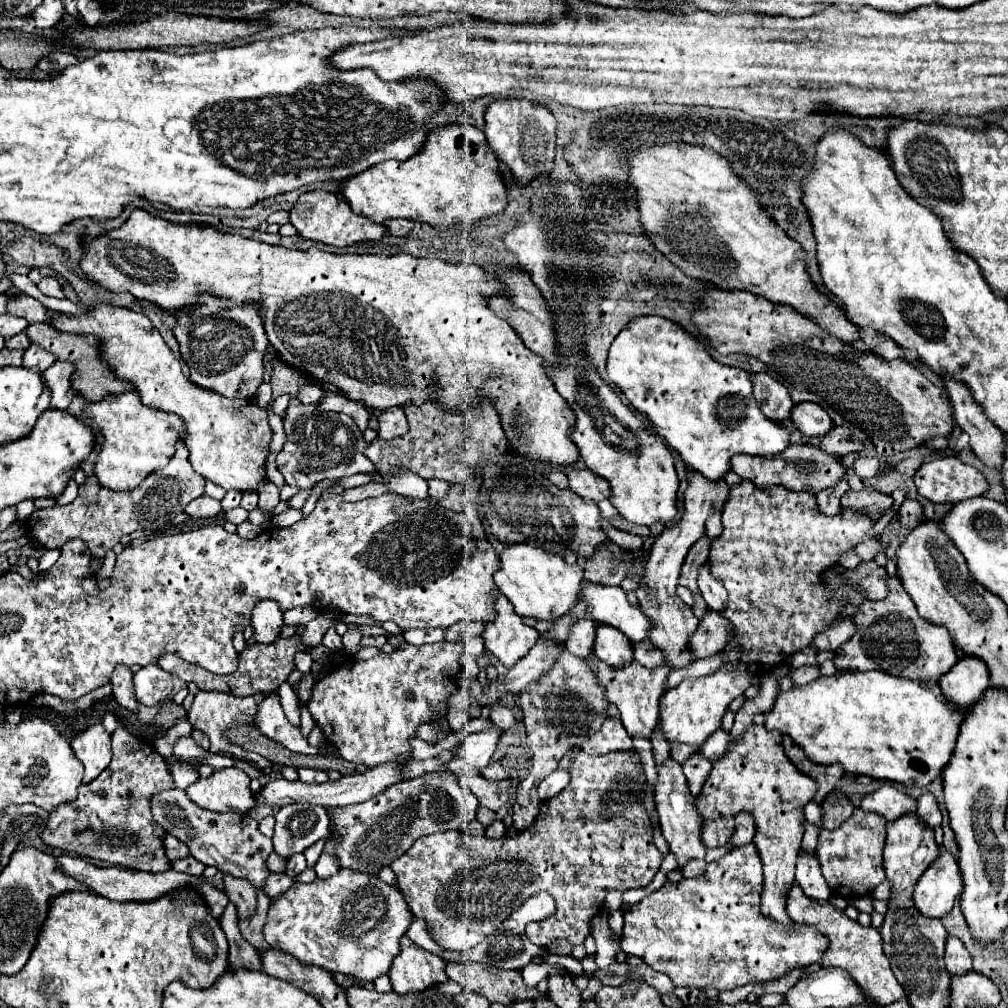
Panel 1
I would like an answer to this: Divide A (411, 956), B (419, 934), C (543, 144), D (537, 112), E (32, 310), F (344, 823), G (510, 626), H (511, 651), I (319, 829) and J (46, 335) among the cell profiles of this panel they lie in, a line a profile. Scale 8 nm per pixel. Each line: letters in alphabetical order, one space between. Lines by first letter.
A
B
C D
E
F
G H
I
J

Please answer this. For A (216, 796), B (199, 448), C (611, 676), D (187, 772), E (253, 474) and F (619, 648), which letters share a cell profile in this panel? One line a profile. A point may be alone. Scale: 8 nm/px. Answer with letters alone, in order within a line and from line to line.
A
B E
C
D
F

